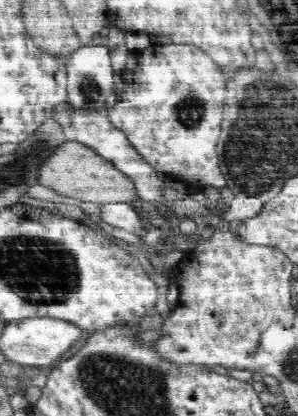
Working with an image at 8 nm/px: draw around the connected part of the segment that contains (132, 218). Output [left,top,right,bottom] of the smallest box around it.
[101,202,147,235]

